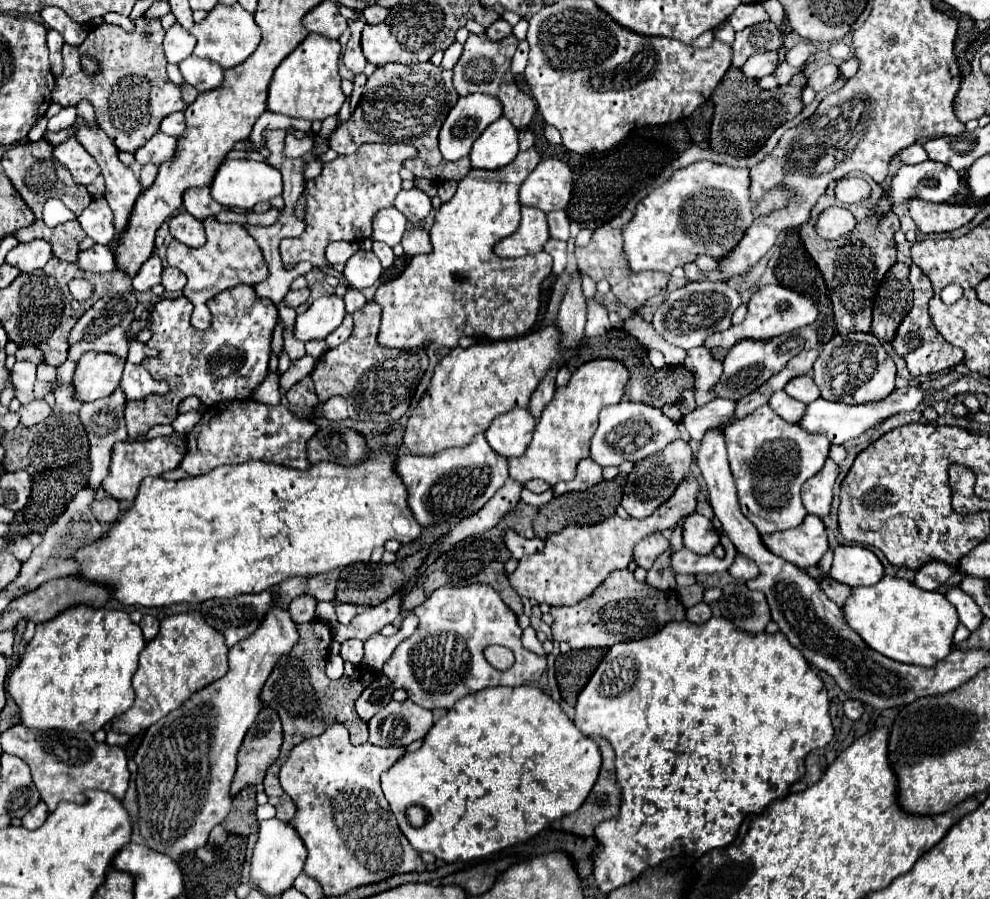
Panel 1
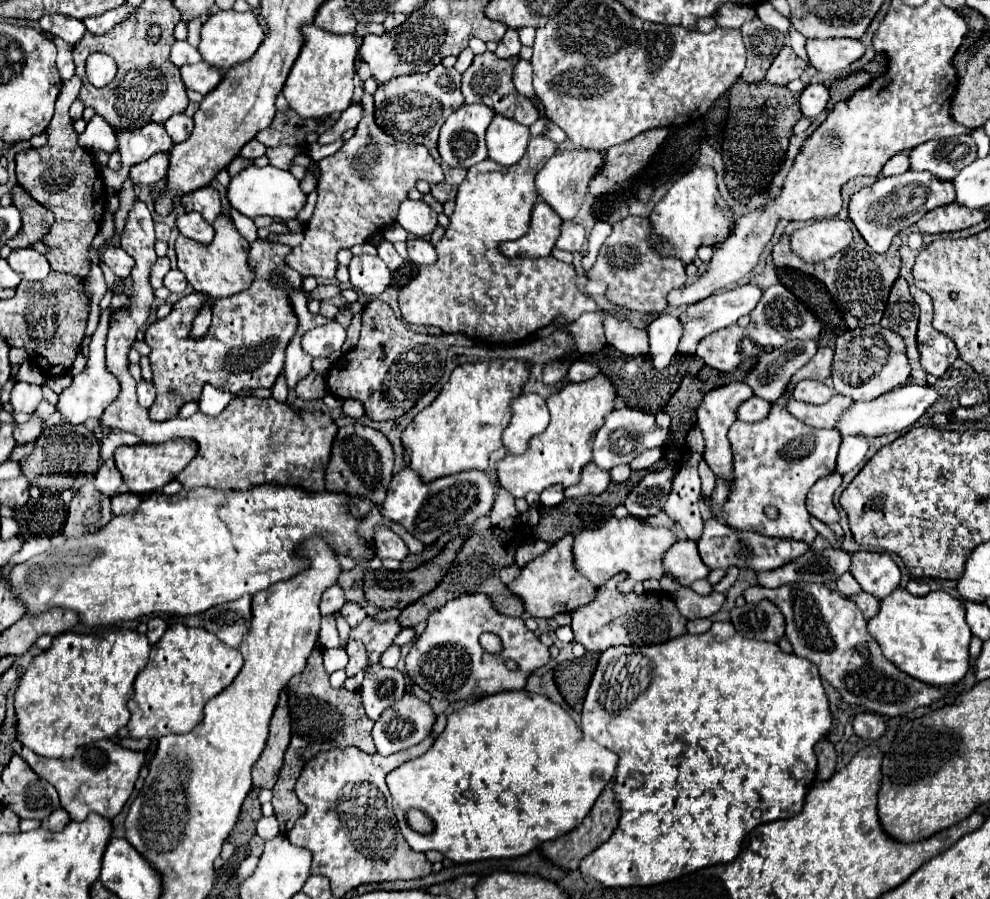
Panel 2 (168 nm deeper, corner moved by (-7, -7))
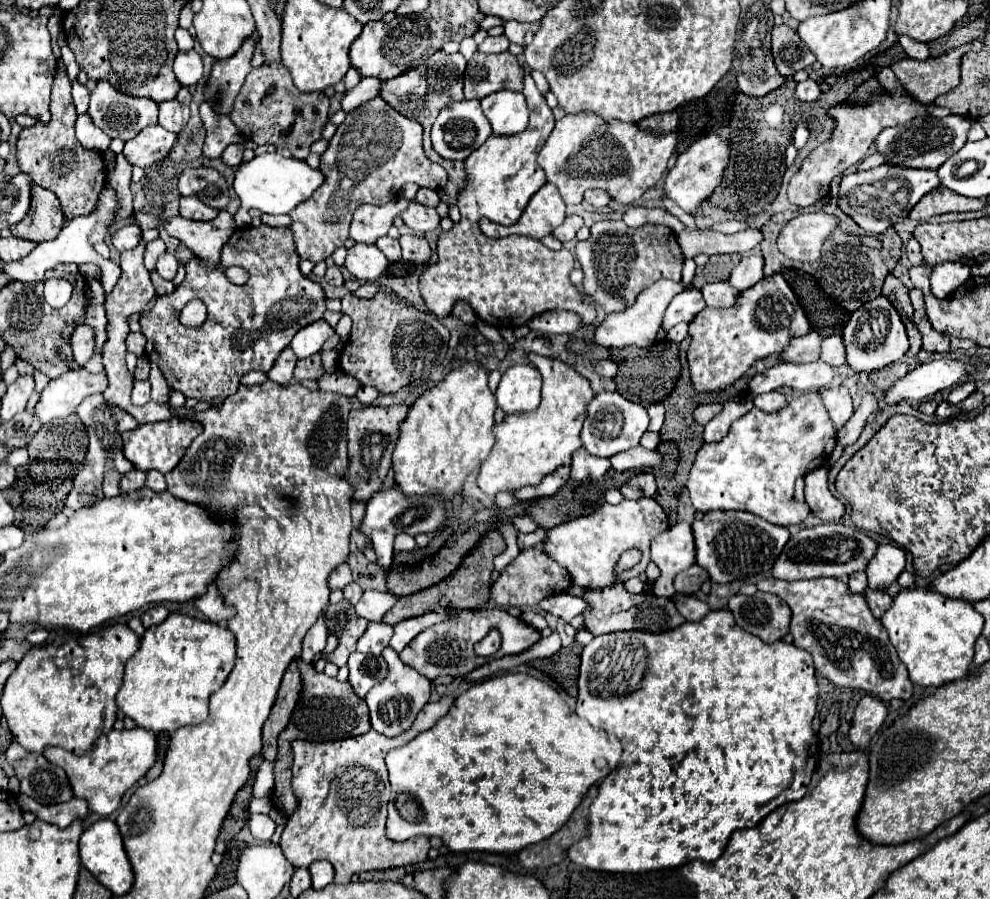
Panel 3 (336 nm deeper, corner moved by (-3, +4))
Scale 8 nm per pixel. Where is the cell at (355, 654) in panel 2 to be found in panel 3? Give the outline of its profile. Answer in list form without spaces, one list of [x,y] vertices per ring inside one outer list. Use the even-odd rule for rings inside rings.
[[[340,601],[336,605],[328,605],[326,611],[326,625],[330,631],[340,635],[340,647],[328,657],[338,667],[344,667],[350,653],[356,651],[356,641],[362,637],[368,621],[354,615],[354,607],[346,601]]]

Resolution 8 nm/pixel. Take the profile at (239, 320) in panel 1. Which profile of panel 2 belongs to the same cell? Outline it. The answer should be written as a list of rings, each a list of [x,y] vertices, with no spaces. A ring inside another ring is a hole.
[[[260,238],[250,244],[248,266],[254,272],[254,282],[244,292],[228,298],[216,298],[216,302],[212,304],[212,326],[204,338],[192,340],[188,336],[194,316],[198,314],[202,304],[208,302],[208,296],[200,292],[186,294],[172,306],[172,312],[168,316],[154,320],[146,328],[144,342],[152,348],[150,362],[156,386],[156,402],[150,408],[152,420],[168,420],[178,416],[178,410],[186,402],[200,400],[204,384],[212,384],[214,388],[232,394],[244,388],[252,390],[274,386],[284,368],[284,350],[298,328],[292,304],[288,304],[288,288],[302,290],[304,280],[286,264],[286,256],[290,254],[290,250],[292,248],[286,244]],[[274,274],[280,276],[284,284],[274,286]]]

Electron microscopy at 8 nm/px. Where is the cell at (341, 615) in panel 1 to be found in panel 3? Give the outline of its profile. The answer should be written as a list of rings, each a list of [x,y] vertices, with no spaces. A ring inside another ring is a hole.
[[[350,583],[350,585],[344,587],[344,599],[346,599],[350,605],[356,605],[356,603],[360,601],[360,597],[362,597],[362,589],[360,589],[360,585]]]

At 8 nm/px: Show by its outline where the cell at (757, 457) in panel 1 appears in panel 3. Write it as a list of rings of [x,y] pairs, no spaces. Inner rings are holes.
[[[804,393],[776,413],[752,409],[730,425],[730,433],[716,445],[702,445],[688,477],[692,505],[706,511],[748,511],[768,523],[790,527],[810,515],[806,503],[790,501],[794,481],[826,465],[836,447],[836,429],[820,405],[818,393]]]

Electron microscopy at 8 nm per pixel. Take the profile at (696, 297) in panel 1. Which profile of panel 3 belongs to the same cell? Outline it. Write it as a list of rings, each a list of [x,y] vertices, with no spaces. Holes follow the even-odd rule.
[[[748,255],[742,257],[742,261],[732,269],[728,283],[742,293],[748,287],[754,287],[760,279],[764,279],[764,259],[760,255]]]

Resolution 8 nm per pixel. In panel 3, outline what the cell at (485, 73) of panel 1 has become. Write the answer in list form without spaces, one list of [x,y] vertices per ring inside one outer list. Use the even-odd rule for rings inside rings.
[[[476,51],[466,65],[464,97],[484,99],[504,89],[522,91],[522,67],[518,59],[508,51],[498,55],[484,55]]]

